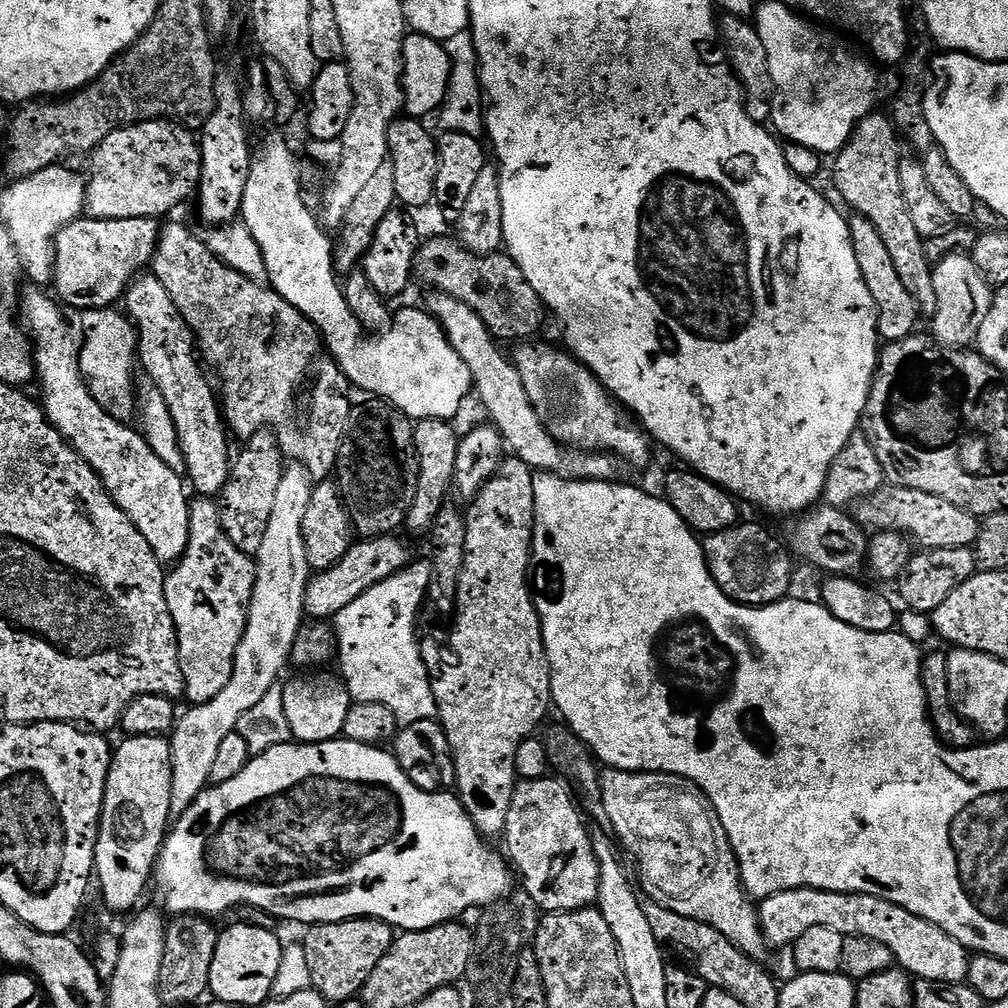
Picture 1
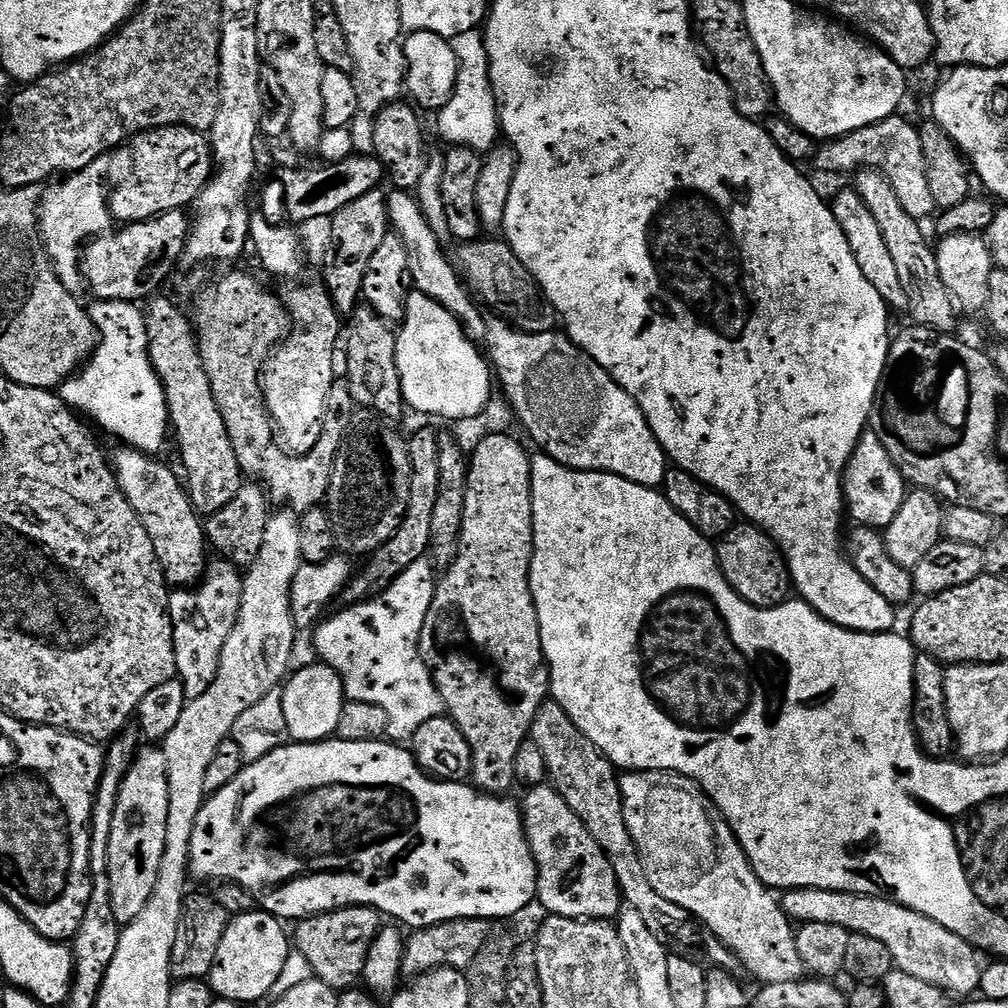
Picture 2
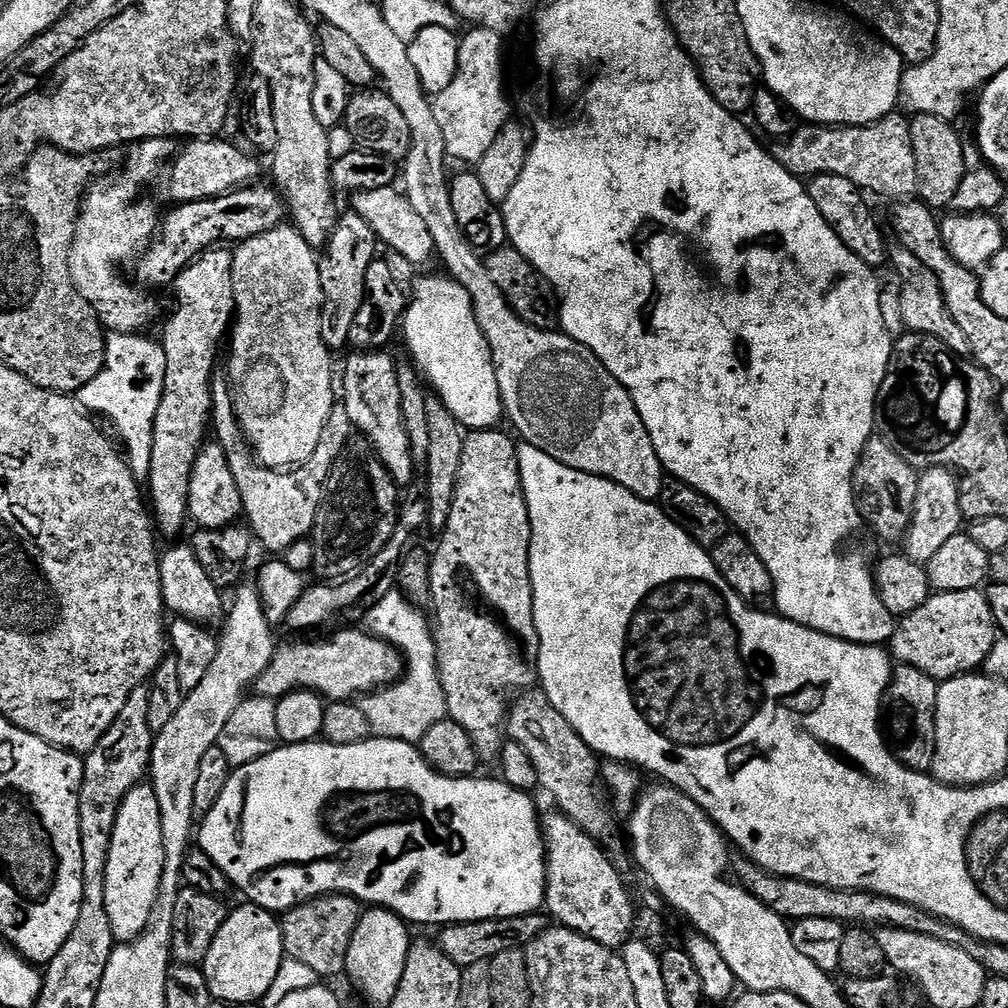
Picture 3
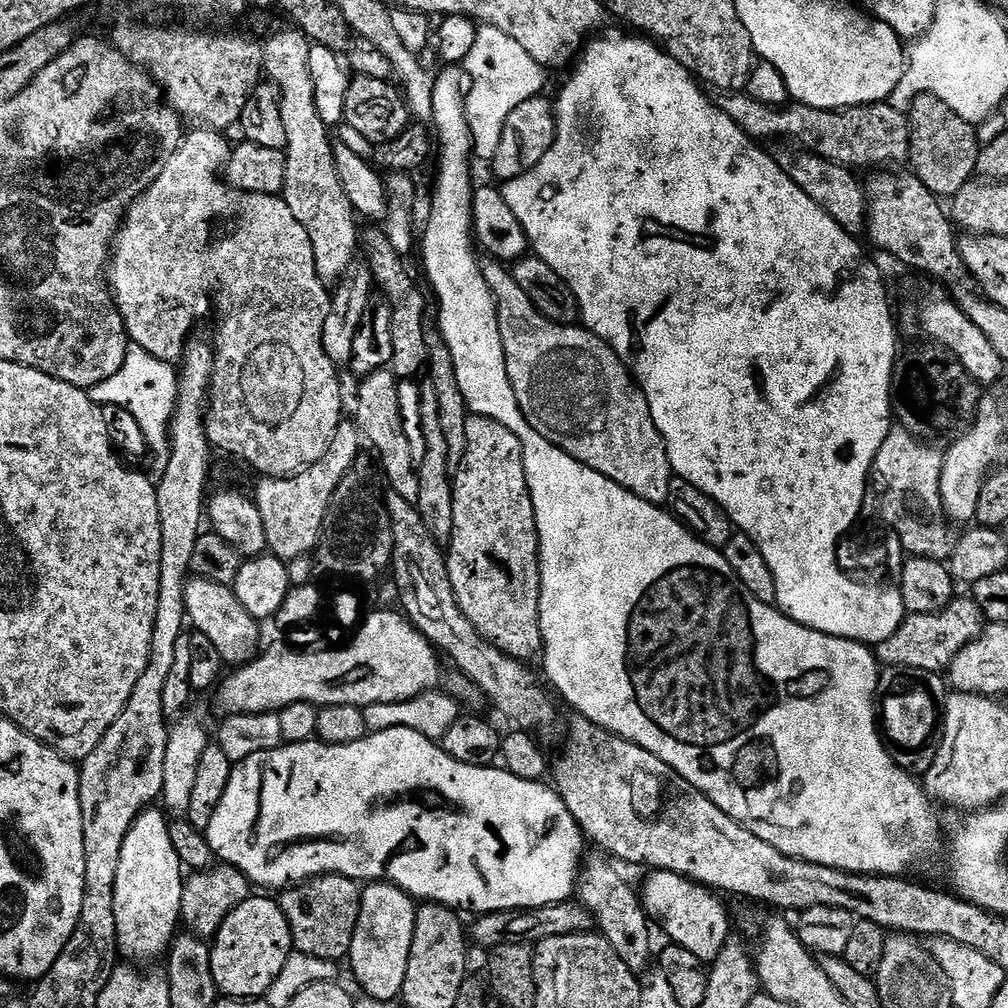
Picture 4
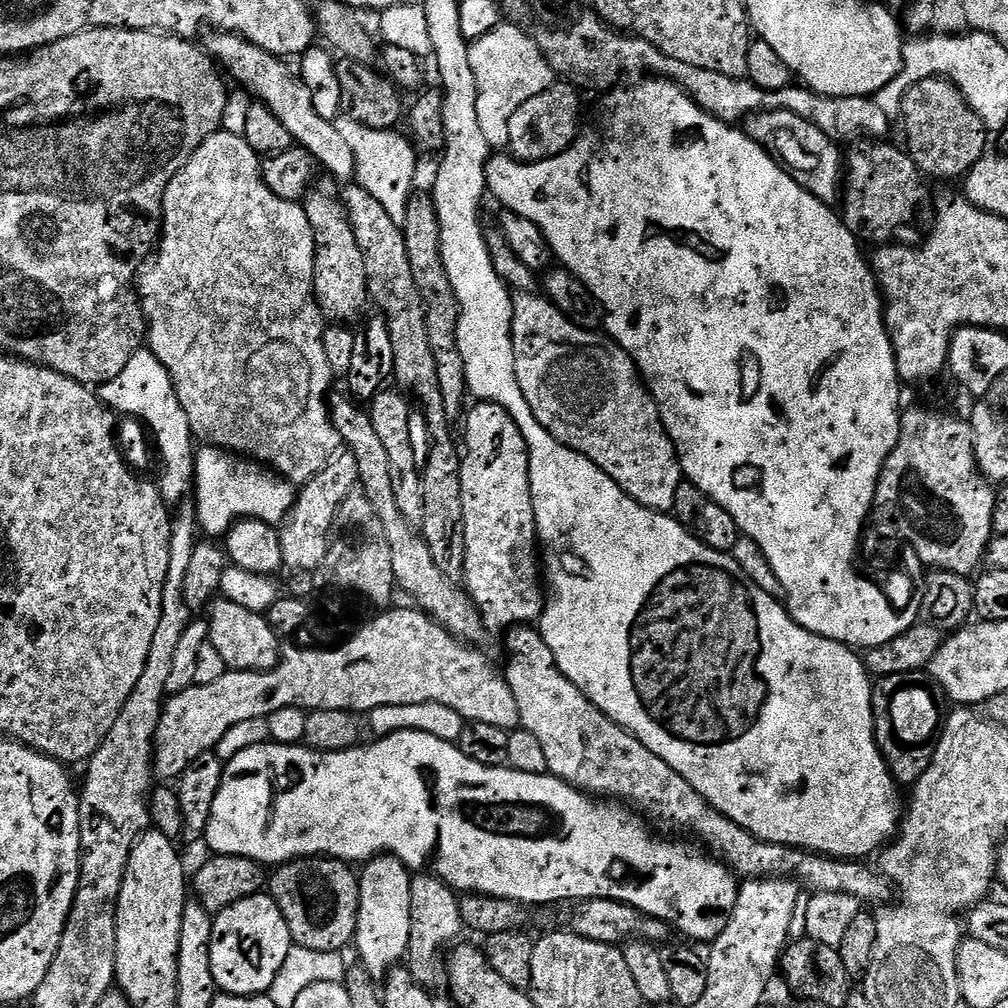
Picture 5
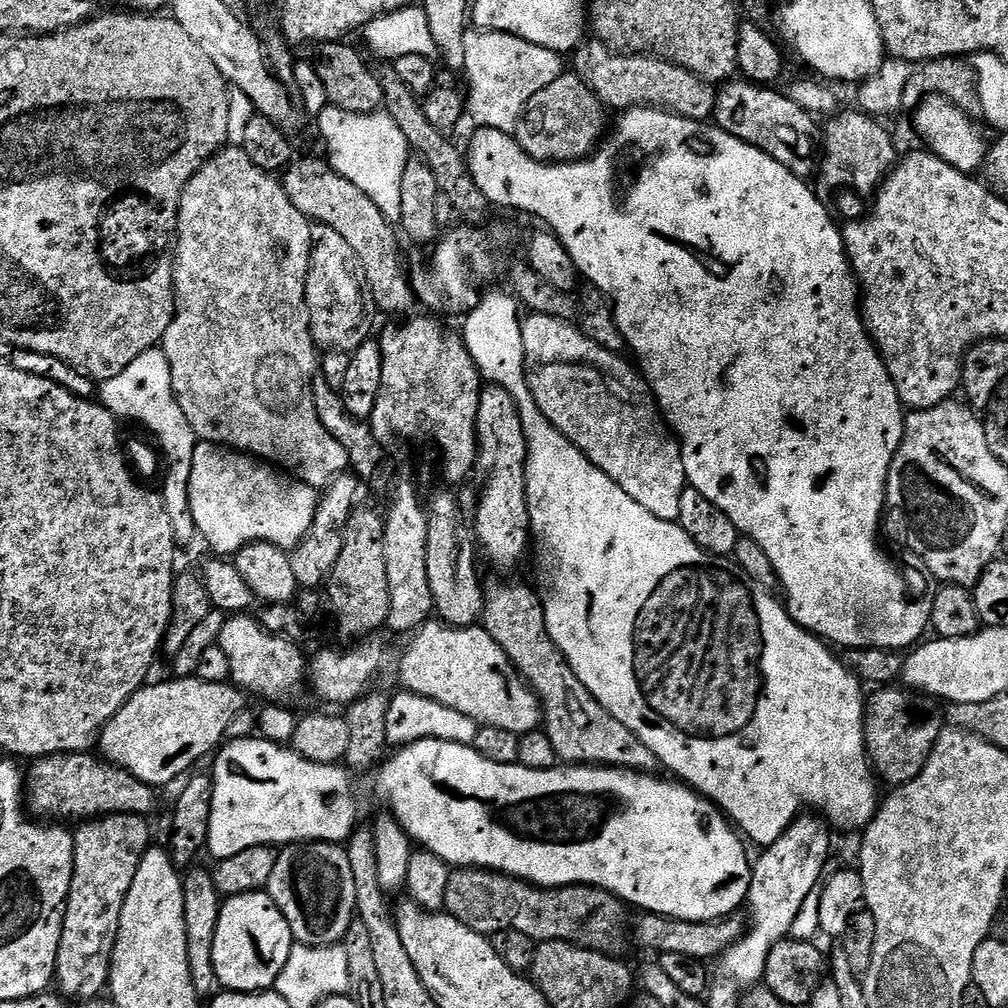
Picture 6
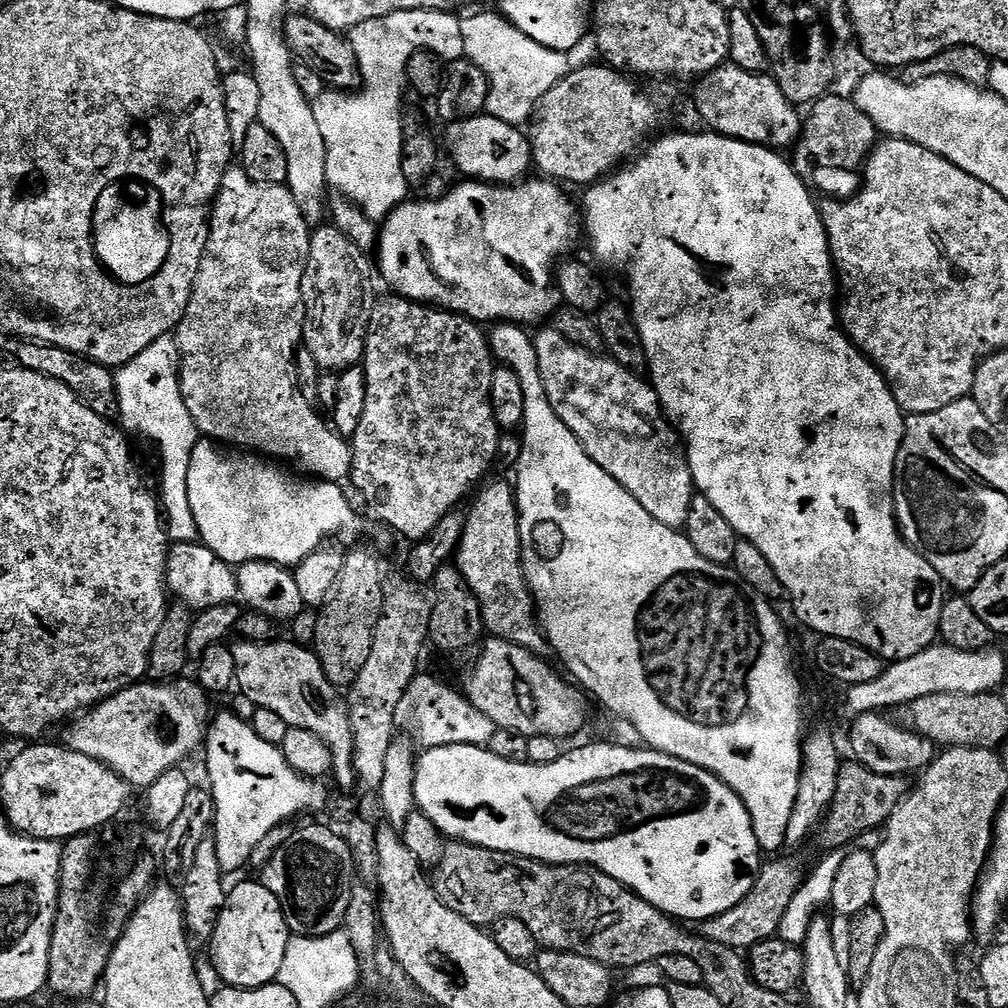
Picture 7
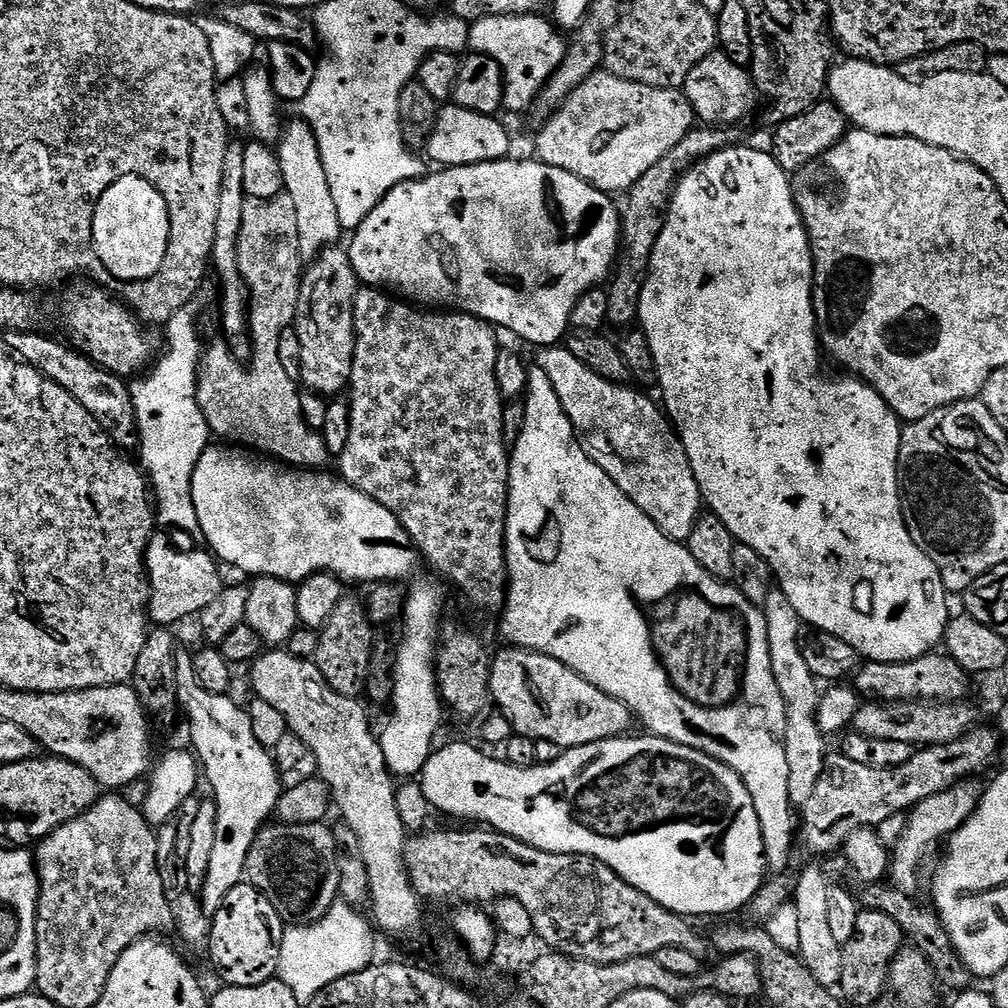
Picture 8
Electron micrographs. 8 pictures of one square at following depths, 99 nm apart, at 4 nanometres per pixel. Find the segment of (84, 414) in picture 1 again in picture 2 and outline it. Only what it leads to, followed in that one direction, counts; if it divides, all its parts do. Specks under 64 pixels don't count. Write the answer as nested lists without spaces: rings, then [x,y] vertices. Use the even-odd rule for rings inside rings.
[[[124,447],[128,448],[111,453],[112,471],[116,474],[120,489],[134,506],[142,526],[146,526],[150,542],[154,542],[154,554],[164,572],[165,581],[172,586],[195,585],[204,575],[210,545],[205,539],[205,525],[192,507],[192,497],[188,495],[181,477],[179,480],[166,465],[151,460],[146,453],[136,449],[139,447]]]

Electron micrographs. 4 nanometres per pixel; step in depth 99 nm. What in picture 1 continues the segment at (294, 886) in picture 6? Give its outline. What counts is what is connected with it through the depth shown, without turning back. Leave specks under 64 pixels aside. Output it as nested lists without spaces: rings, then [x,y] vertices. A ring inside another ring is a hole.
[[[367,916],[337,924],[318,924],[307,929],[302,937],[306,963],[310,966],[312,987],[333,1005],[359,997],[365,982],[374,974],[374,966],[386,958],[394,939],[394,929],[384,920],[370,920]]]

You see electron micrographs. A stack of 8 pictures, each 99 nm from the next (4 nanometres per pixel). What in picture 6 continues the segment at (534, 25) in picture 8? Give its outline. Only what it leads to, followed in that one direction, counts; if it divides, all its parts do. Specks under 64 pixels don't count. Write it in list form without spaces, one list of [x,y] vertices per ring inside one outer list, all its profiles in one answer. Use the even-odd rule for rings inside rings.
[[[470,30],[463,38],[465,43],[465,57],[466,62],[464,63],[463,71],[465,79],[469,80],[470,86],[468,85],[468,116],[475,121],[474,124],[477,127],[490,128],[494,130],[501,130],[503,133],[513,135],[517,128],[517,123],[521,118],[521,114],[524,112],[525,106],[529,104],[530,98],[534,98],[535,94],[538,94],[540,90],[544,90],[546,86],[550,86],[551,82],[556,82],[560,76],[565,73],[566,66],[564,68],[562,64],[563,57],[554,51],[546,50],[545,47],[534,46],[533,43],[526,42],[525,39],[520,39],[516,35],[508,35],[505,32],[485,32],[483,30]]]

